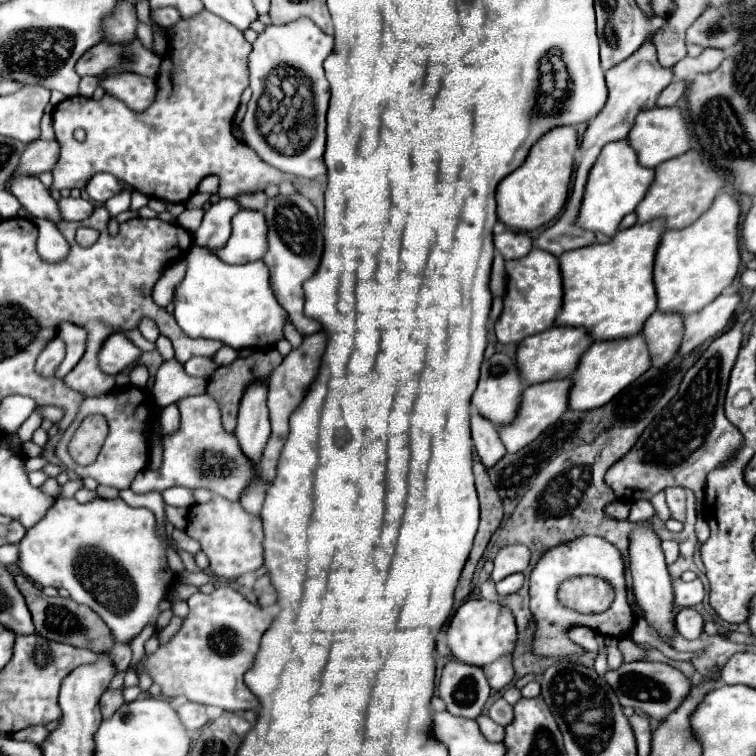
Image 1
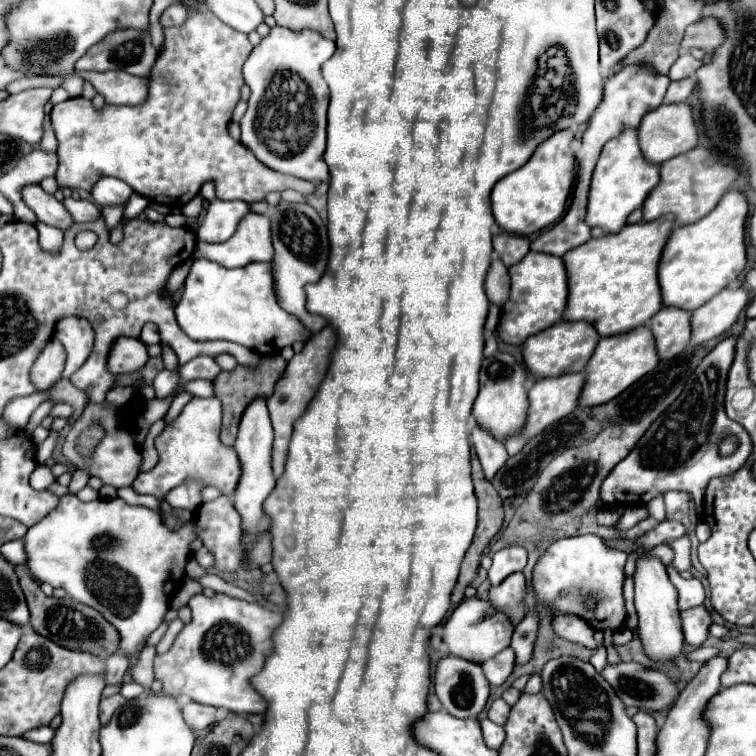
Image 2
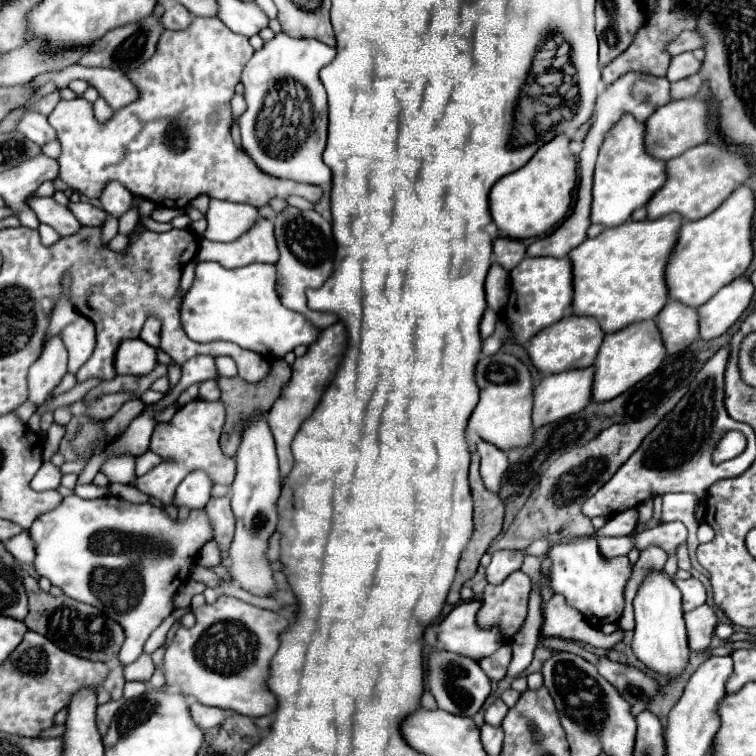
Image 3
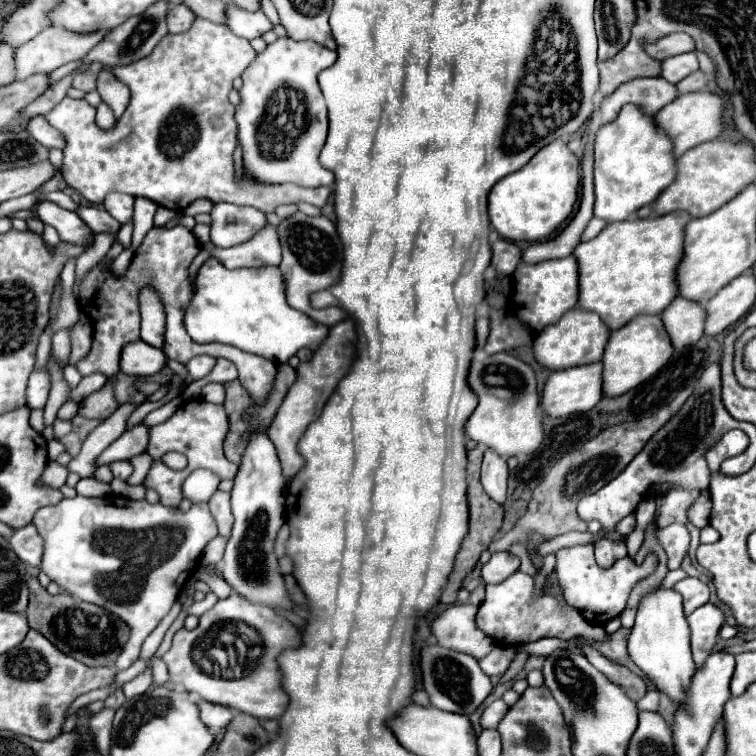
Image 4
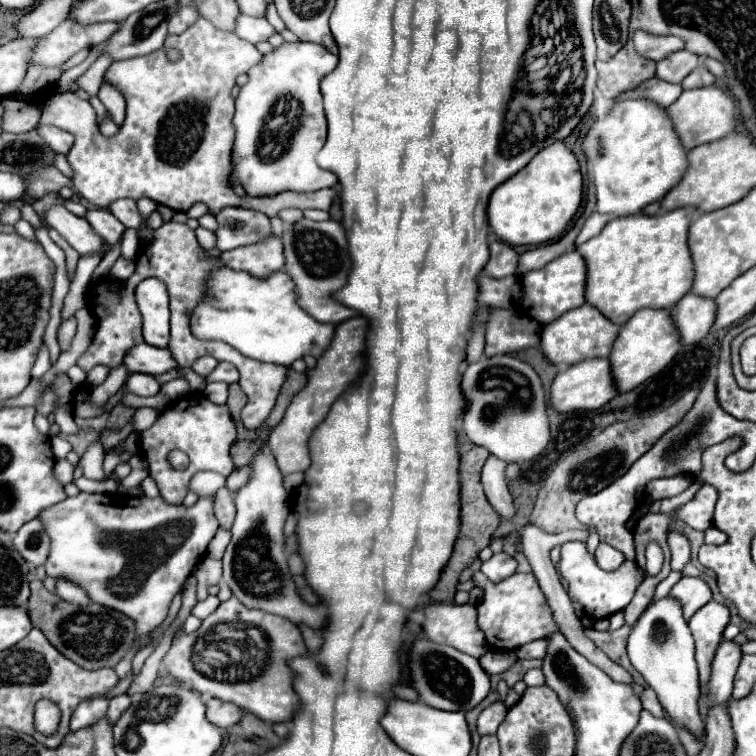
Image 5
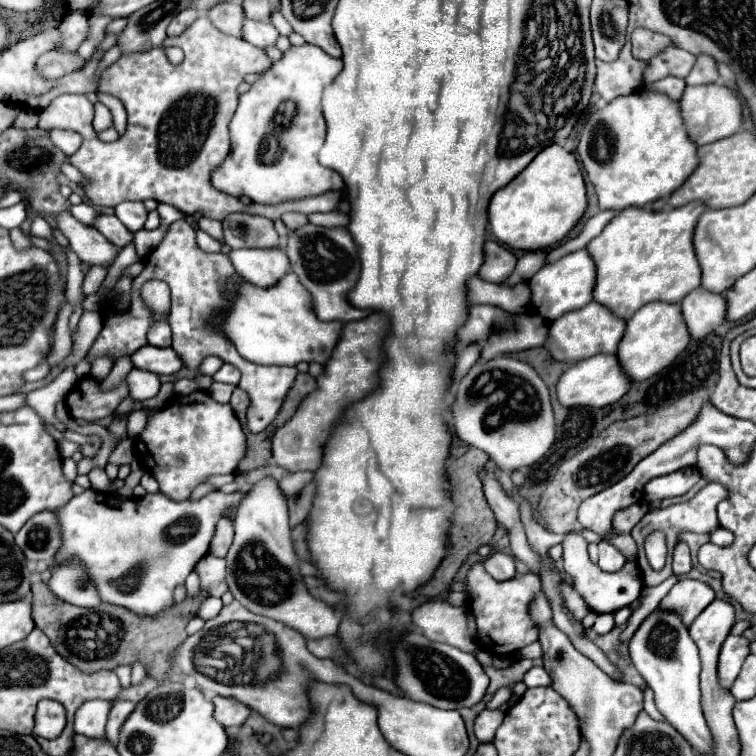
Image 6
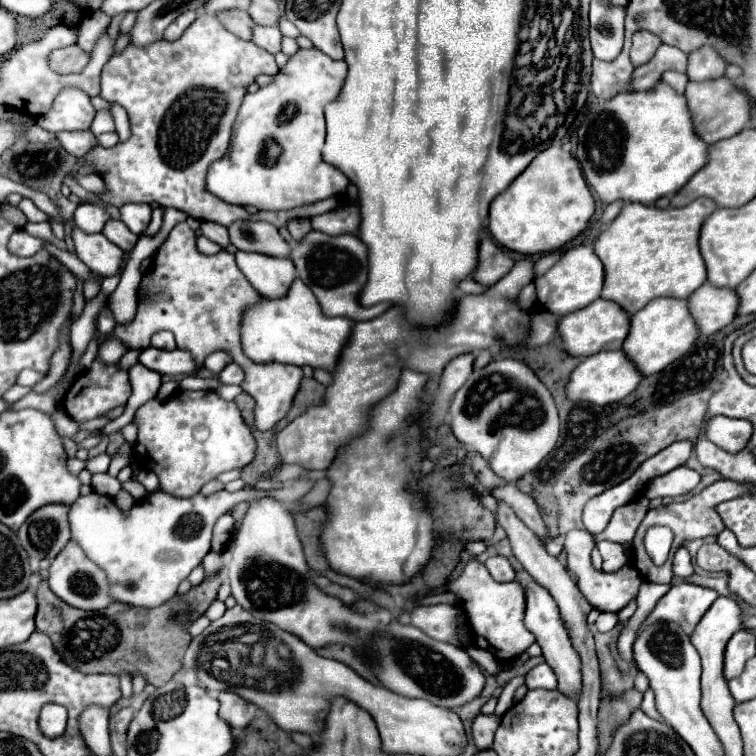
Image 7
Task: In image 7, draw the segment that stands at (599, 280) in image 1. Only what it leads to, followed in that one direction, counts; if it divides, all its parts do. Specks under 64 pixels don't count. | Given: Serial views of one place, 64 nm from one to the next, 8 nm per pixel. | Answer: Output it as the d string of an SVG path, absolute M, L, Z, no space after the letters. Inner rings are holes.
M708 198L694 200L684 208L624 204L616 220L594 242L594 252L606 270L602 298L624 306L628 314L642 310L650 300L660 296L688 298L706 280L698 236L702 222L716 208L716 202Z

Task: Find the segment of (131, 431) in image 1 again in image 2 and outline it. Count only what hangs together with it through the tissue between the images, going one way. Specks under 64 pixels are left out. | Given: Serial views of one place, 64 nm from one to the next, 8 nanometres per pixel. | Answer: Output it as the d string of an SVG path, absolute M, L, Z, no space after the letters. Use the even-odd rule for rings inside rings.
M88 404L84 408L84 414L80 420L76 420L74 428L70 430L66 442L64 442L64 456L70 458L70 464L76 468L88 468L92 472L92 476L98 476L104 480L104 484L110 484L114 488L122 488L122 486L130 486L134 482L134 478L138 476L138 468L140 468L140 450L134 442L134 436L130 430L120 428L120 414L118 408L110 406L110 404ZM94 422L100 422L100 426L104 428L104 438L100 440L100 448L96 448L90 456L82 456L76 450L76 442L80 438L80 434Z

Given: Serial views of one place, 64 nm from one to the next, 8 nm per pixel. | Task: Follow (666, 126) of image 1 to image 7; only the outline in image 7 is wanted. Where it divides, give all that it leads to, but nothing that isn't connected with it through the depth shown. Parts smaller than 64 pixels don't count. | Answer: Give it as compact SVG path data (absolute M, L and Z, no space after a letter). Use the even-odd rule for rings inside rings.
M720 76L718 80L704 80L704 82L688 82L686 86L688 106L694 116L694 128L702 140L714 144L724 138L732 138L734 134L742 132L752 116L752 106L748 94L738 88L730 78Z

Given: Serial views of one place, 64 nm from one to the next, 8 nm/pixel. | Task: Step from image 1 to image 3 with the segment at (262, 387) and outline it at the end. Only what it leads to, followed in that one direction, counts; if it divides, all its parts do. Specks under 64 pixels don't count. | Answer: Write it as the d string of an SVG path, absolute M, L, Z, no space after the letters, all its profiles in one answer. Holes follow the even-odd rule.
M264 416L250 418L236 454L236 464L238 464L236 478L230 486L232 512L236 516L236 532L228 550L228 560L224 560L224 566L228 570L230 580L236 582L240 588L262 596L274 596L276 580L270 568L270 560L266 558L266 550L270 536L278 526L276 500L280 498L282 476L278 470L274 438Z

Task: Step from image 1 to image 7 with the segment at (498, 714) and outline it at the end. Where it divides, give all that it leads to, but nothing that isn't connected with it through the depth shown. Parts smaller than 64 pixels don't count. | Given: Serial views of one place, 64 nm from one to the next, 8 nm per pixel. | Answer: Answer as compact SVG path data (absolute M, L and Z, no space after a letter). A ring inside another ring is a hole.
M479 714L474 718L472 724L472 736L474 736L474 744L478 750L488 750L492 748L494 742L494 732L499 727L501 717L496 714Z

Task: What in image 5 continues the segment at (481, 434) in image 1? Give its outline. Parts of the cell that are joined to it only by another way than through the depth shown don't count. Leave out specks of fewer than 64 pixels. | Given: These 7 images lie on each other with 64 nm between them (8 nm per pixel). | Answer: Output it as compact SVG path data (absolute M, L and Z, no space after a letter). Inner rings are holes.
M490 456L482 470L482 484L484 484L484 494L492 504L492 508L498 512L498 516L504 520L512 520L516 516L516 508L506 486L504 470L506 470L504 462Z

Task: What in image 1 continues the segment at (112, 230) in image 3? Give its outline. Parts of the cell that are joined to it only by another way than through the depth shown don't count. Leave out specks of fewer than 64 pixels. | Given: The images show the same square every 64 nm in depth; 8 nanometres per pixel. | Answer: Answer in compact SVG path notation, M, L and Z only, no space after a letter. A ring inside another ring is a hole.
M120 192L120 194L112 196L104 206L110 212L110 218L116 218L120 212L130 208L130 192Z

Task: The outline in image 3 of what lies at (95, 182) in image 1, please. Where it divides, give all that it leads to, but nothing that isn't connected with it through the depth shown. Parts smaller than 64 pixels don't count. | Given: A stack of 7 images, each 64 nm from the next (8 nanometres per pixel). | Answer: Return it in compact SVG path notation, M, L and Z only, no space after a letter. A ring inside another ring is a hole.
M110 182L100 196L100 204L110 216L120 218L124 212L128 212L132 208L132 198L134 196L124 186Z

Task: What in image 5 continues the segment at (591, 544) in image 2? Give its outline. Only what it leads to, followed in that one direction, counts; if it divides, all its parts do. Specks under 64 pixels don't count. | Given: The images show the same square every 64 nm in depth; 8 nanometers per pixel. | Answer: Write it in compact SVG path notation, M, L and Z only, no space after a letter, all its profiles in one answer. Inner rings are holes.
M566 542L566 544L562 544L562 558L560 558L560 564L558 564L558 572L560 572L562 578L568 580L570 598L580 602L584 606L584 612L588 616L592 616L594 620L608 618L614 612L624 610L630 604L636 588L640 586L640 582L644 580L644 574L646 574L642 568L638 568L638 564L634 564L630 560L626 560L614 572L604 572L596 564L596 560L588 554L584 542Z

